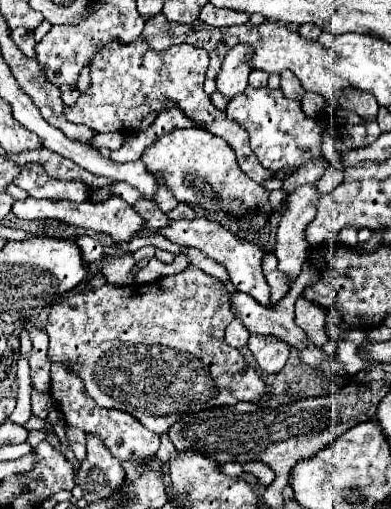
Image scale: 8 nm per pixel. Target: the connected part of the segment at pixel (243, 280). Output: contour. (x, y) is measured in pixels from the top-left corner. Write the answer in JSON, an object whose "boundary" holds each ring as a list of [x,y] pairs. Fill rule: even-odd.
{"boundary":[[[199,217],[199,219],[193,219],[193,221],[171,221],[169,227],[161,229],[157,233],[163,233],[173,243],[189,245],[189,247],[195,247],[195,249],[207,253],[211,259],[215,259],[215,261],[219,261],[221,265],[227,267],[233,285],[241,293],[249,293],[259,305],[273,305],[271,303],[271,291],[269,291],[269,285],[267,285],[267,281],[263,277],[263,269],[261,269],[265,251],[257,243],[239,239],[237,235],[229,233],[219,223],[213,223],[213,221],[205,219],[205,217]]]}

